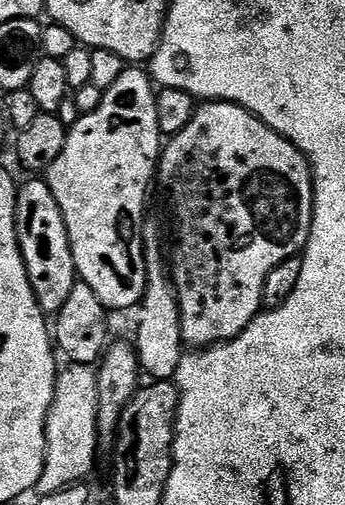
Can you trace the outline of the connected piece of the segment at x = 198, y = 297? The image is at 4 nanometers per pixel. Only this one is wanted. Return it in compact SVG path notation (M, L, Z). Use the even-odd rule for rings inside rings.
M213 100L210 102L203 102L196 107L196 110L191 115L191 120L188 121L187 125L184 126L175 136L170 137L162 145L159 157L157 159L157 184L163 187L163 192L167 195L167 208L171 211L171 232L175 235L175 241L171 244L171 264L169 260L169 275L172 284L175 285L175 297L179 303L179 330L183 335L184 345L194 346L196 349L201 349L206 346L213 344L220 344L225 340L232 340L234 336L239 336L245 330L245 326L249 326L249 322L255 316L258 316L261 311L261 305L263 302L263 287L265 286L265 278L271 271L275 269L281 262L292 259L296 255L295 252L295 235L299 232L299 183L303 179L308 179L309 176L309 165L307 163L306 156L301 155L297 150L297 146L290 144L284 136L274 132L265 122L261 122L256 116L253 115L249 110L245 110L240 104L229 104L226 100Z

